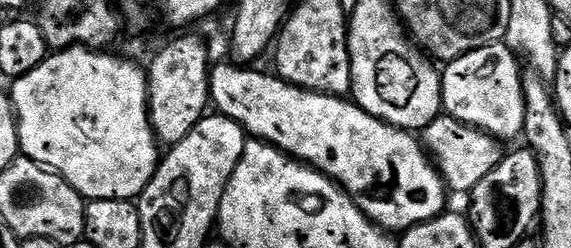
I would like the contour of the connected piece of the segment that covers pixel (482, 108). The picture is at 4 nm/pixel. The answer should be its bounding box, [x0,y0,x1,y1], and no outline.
[440,42,525,140]

